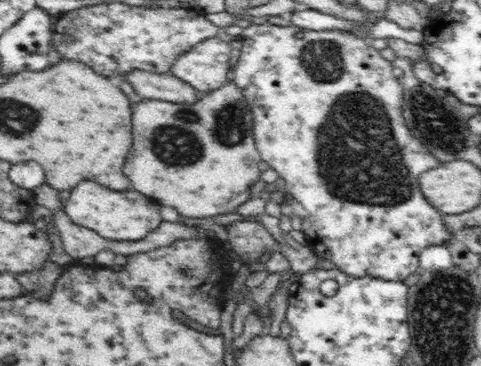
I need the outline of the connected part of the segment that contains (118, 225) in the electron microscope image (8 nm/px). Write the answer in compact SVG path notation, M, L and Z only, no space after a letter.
M81 181L64 204L65 213L77 226L97 231L101 237L113 241L139 241L155 231L163 221L161 205L137 191L111 191L93 181Z

